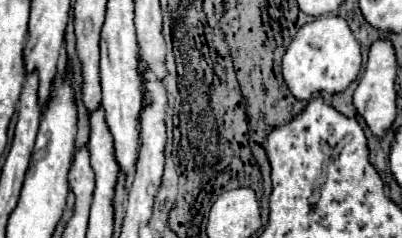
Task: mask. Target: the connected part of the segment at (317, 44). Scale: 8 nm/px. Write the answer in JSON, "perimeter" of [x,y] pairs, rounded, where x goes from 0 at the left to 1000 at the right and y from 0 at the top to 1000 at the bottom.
{"perimeter":[[[803,67],[759,101],[704,235],[704,328],[739,420],[774,420],[794,387],[843,395],[888,328],[898,294],[898,202],[863,92],[843,67]]]}

